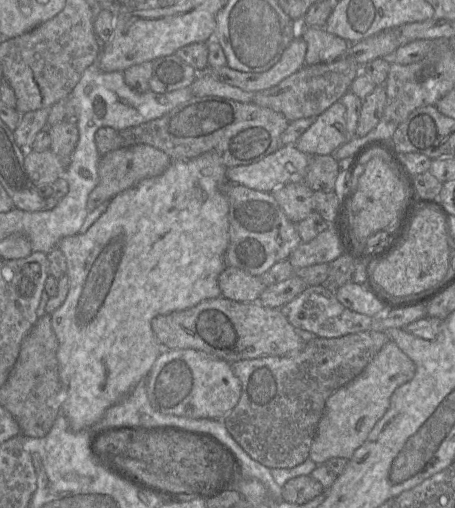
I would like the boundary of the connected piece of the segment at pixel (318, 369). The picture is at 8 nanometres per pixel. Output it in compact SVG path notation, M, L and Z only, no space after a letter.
M366 330L337 338L316 337L298 353L288 356L265 356L231 363L242 385L237 405L222 419L228 432L252 457L266 467L293 468L309 458L313 439L328 397L351 382L390 341L385 331Z

